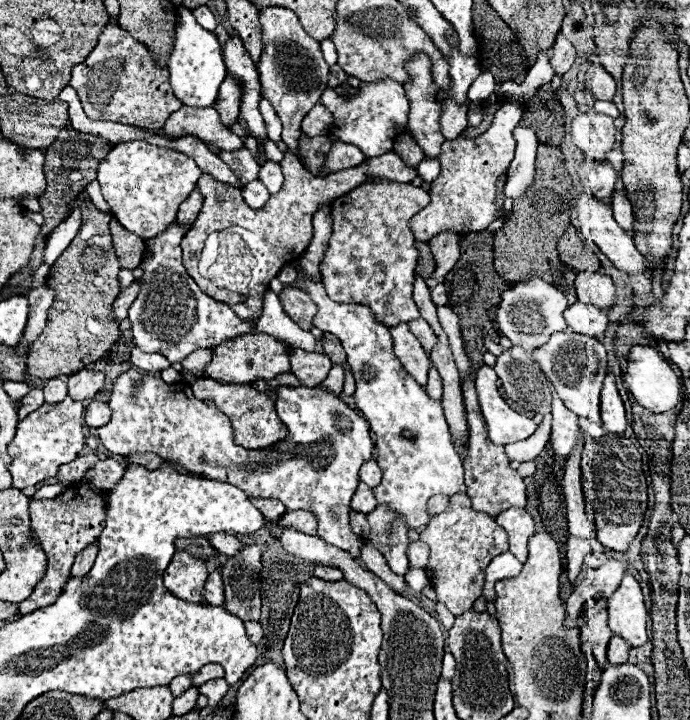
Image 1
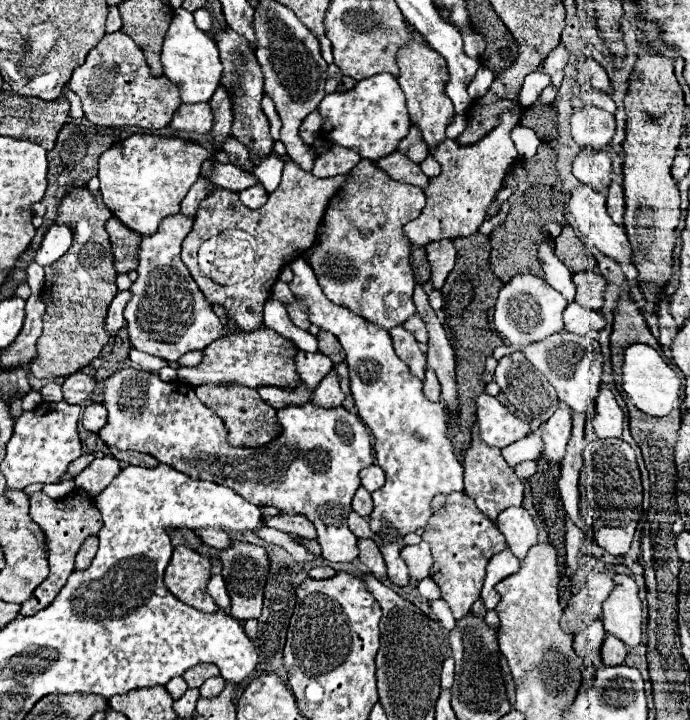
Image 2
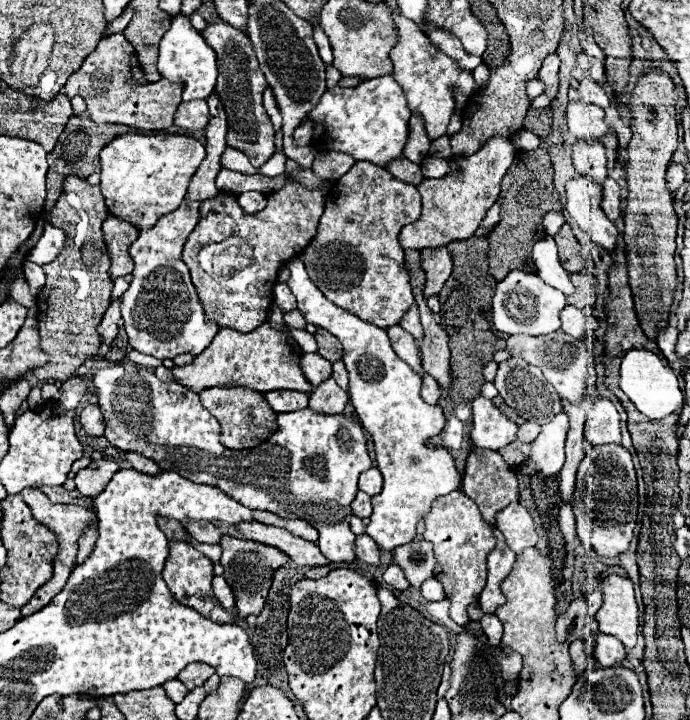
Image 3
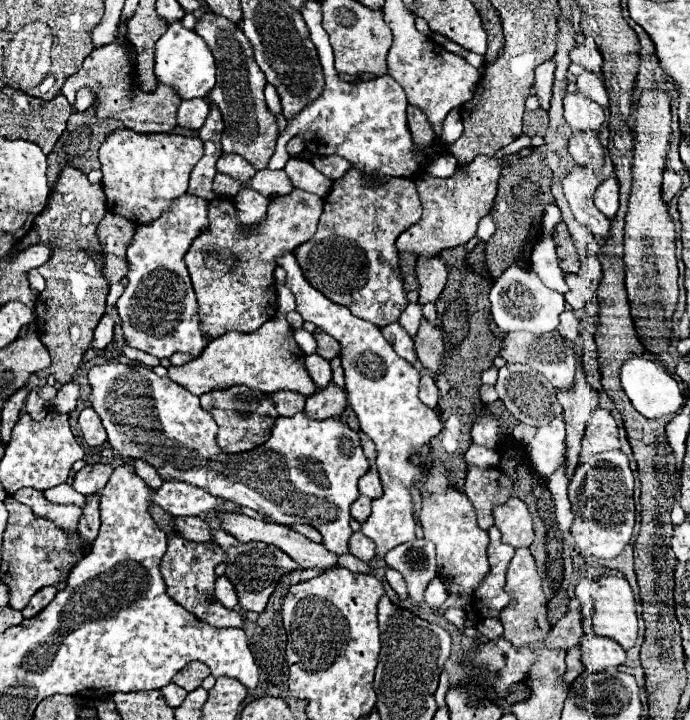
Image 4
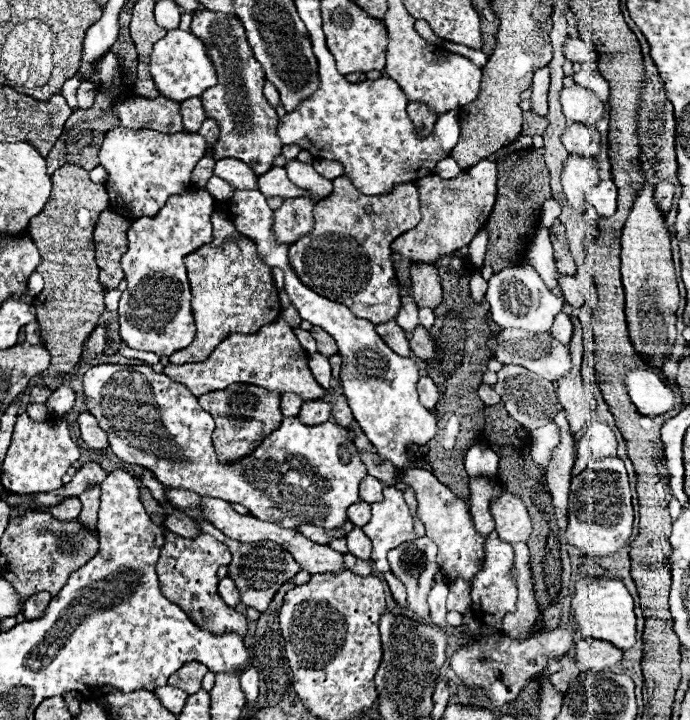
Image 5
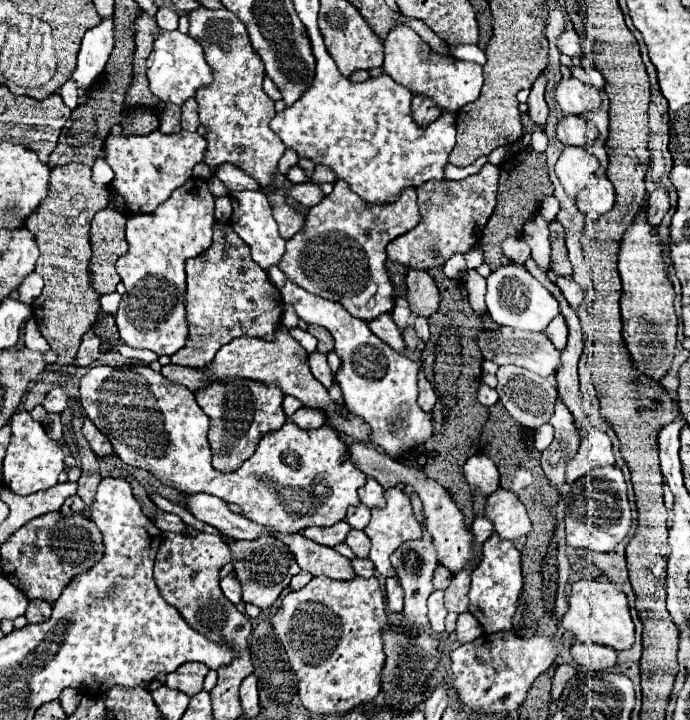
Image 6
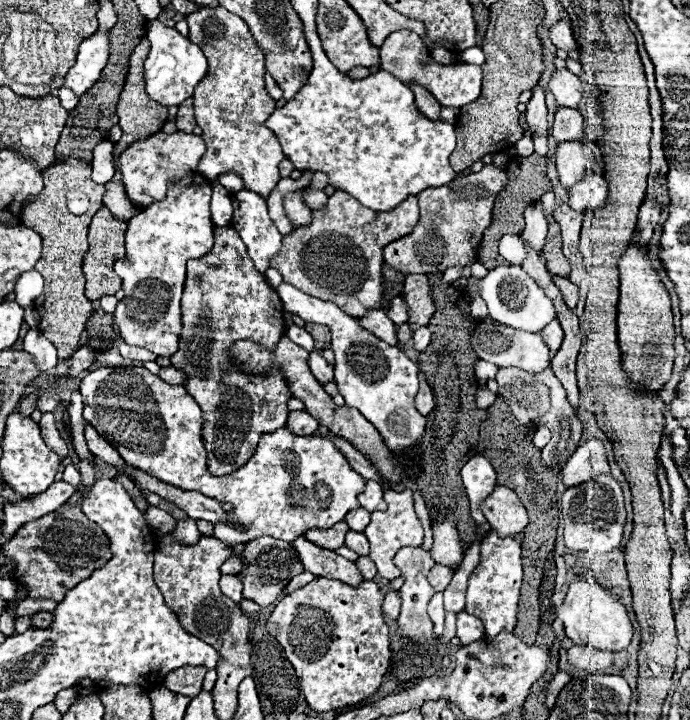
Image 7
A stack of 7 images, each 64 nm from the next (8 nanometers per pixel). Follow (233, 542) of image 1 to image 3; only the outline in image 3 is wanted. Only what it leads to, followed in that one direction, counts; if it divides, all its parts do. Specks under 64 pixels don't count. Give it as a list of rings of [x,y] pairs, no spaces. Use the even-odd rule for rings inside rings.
[[[192,522],[186,524],[186,530],[200,544],[220,544],[222,540],[222,532],[210,522]]]

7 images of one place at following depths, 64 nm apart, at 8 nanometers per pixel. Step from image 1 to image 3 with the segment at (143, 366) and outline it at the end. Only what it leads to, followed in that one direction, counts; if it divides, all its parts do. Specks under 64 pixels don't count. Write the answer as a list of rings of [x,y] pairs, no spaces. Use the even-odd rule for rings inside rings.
[[[130,350],[128,352],[128,360],[132,360],[138,366],[144,366],[144,368],[158,368],[158,366],[162,366],[162,360],[152,358],[152,356],[146,356],[146,354],[138,352],[138,350]]]

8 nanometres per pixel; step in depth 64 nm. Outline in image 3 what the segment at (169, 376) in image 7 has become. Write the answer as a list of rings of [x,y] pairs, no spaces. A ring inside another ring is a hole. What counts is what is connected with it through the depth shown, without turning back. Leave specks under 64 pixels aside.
[[[262,324],[252,332],[236,332],[232,328],[222,328],[218,336],[214,336],[212,344],[194,358],[192,364],[174,366],[174,380],[192,392],[200,392],[204,388],[222,386],[246,386],[258,392],[270,390],[302,390],[308,392],[310,384],[306,384],[304,374],[300,372],[302,350],[298,344],[286,336],[284,332],[272,328],[270,324]]]

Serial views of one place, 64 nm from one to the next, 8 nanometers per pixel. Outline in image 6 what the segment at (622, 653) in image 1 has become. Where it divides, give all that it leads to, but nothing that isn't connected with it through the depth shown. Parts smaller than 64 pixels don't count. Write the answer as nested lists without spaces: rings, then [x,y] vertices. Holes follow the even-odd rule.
[[[574,642],[570,652],[582,670],[596,670],[596,672],[612,668],[618,656],[614,648],[606,648],[602,644],[582,644],[582,642]]]

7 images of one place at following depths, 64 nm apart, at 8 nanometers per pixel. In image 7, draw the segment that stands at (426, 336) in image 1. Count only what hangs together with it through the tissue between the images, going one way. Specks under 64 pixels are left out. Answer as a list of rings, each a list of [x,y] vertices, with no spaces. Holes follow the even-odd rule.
[[[396,296],[396,298],[390,300],[388,316],[390,316],[390,320],[392,320],[396,326],[402,326],[402,324],[408,322],[408,306],[406,306],[406,302],[404,302],[400,296]]]

